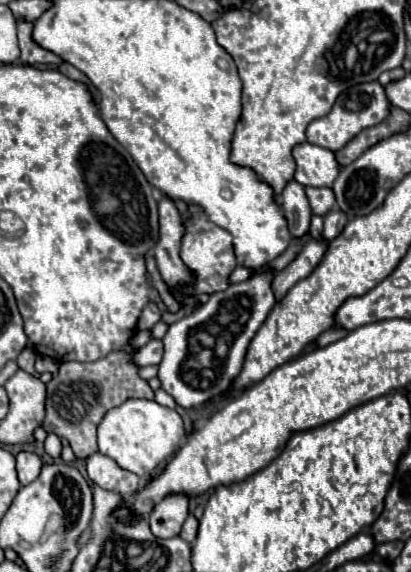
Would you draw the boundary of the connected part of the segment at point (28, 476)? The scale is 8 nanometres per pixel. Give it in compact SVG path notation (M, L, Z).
M18 452L16 454L16 470L20 484L30 484L42 468L42 460L34 452Z

